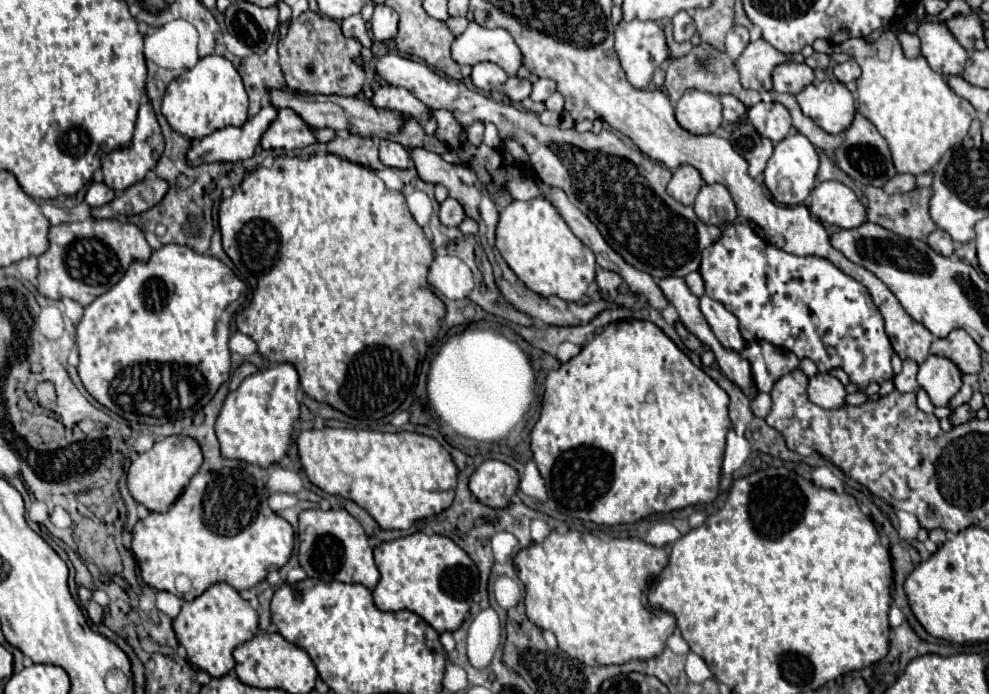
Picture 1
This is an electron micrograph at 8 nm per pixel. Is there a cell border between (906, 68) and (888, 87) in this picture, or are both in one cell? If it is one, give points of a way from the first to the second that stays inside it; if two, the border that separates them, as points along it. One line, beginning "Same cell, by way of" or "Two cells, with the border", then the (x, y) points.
Same cell, by way of (898, 74)

